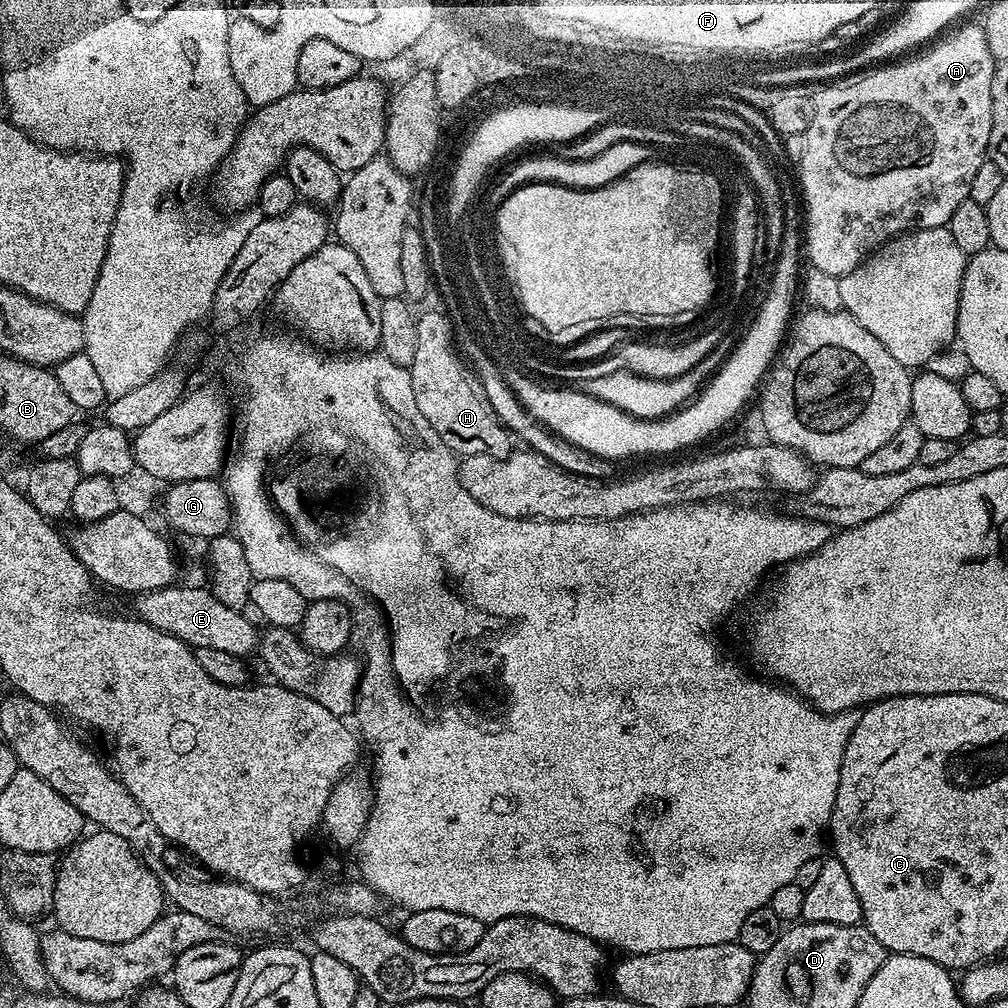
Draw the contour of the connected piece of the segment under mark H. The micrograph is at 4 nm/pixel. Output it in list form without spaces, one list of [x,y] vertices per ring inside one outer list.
[[[443,311],[420,312],[416,318],[416,335],[414,362],[410,369],[412,373],[412,397],[422,410],[422,418],[438,430],[438,438],[450,446],[450,450],[455,452],[457,457],[463,458],[474,454],[486,454],[501,460],[514,451],[514,436],[509,431],[507,425],[500,420],[500,416],[491,406],[490,398],[486,396],[486,390],[482,382],[470,367],[468,360],[460,353],[456,345],[456,338],[453,333],[452,322]]]

